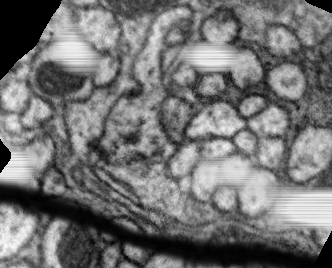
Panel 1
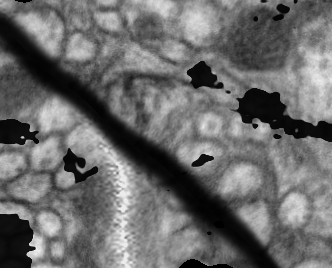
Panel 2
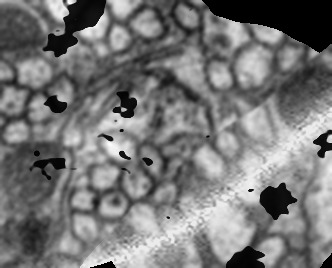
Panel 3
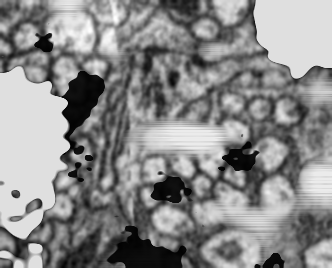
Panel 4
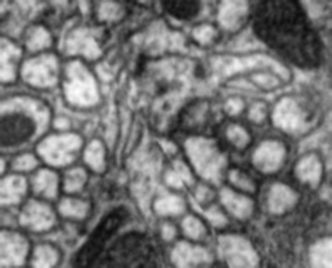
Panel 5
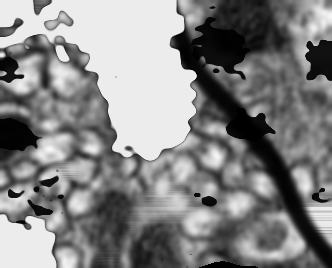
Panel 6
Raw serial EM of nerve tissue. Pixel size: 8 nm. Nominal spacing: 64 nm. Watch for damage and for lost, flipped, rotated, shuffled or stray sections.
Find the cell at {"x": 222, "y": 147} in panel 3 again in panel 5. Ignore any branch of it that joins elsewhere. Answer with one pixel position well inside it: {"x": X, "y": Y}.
{"x": 235, "y": 107}

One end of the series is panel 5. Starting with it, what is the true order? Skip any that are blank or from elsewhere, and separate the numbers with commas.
5, 1, 4, 6, 2, 3

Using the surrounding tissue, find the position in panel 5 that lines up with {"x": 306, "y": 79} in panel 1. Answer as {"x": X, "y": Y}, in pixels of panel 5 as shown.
{"x": 287, "y": 213}

